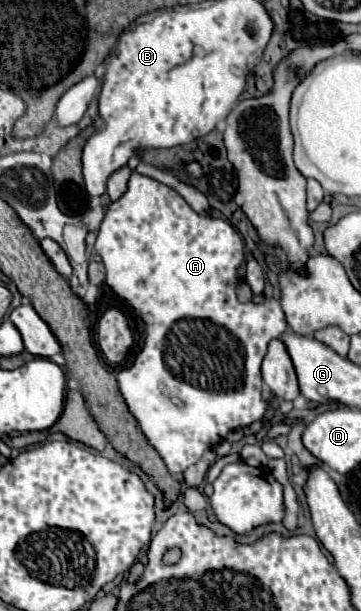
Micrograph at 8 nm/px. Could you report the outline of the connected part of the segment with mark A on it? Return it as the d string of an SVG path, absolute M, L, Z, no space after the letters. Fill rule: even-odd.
M132 172L130 176L130 182L128 182L128 192L112 202L106 210L106 216L102 220L102 226L100 226L100 232L98 232L98 238L96 238L96 252L102 256L102 264L106 268L106 284L114 290L114 294L122 300L126 300L134 312L142 318L144 326L146 326L146 336L144 336L144 342L142 342L142 352L138 352L130 364L130 368L122 368L118 372L118 386L120 386L120 392L130 408L130 412L136 416L142 432L146 434L148 442L160 452L162 460L166 462L168 470L172 474L176 472L184 472L188 466L192 466L194 462L200 460L200 456L204 454L206 448L212 448L216 444L220 444L228 432L236 430L236 428L246 428L250 426L252 422L256 420L262 420L264 414L268 412L270 408L270 402L266 402L262 398L262 376L260 376L260 364L262 364L262 358L266 354L266 346L270 340L274 338L280 338L282 332L288 328L286 324L286 314L280 306L278 300L264 300L260 304L254 304L254 302L240 302L238 296L236 296L236 284L238 284L238 266L242 264L244 260L244 244L242 244L242 236L238 234L238 230L222 220L222 218L212 218L212 216L202 216L198 212L194 212L180 194L176 194L172 188L148 178L148 176L142 176L138 172Z

